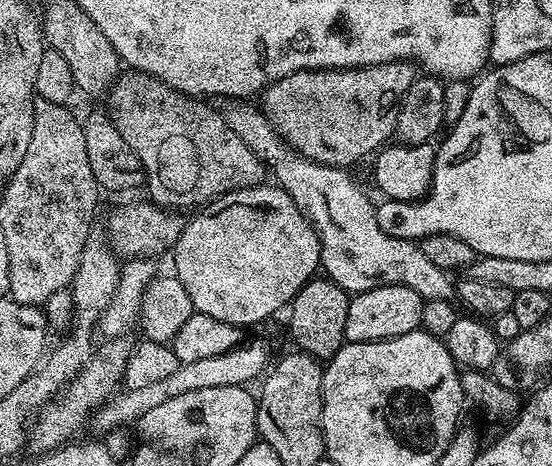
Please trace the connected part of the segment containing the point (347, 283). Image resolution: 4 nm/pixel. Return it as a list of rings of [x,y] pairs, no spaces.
[[[226,97],[219,106],[219,111],[227,122],[227,126],[230,126],[231,130],[235,131],[243,142],[247,142],[247,146],[251,146],[251,150],[256,154],[256,156],[261,160],[262,164],[265,165],[266,169],[270,173],[273,172],[277,175],[276,183],[280,188],[287,193],[297,203],[299,210],[303,215],[309,219],[309,223],[313,225],[313,228],[317,232],[317,237],[321,243],[321,268],[323,269],[324,275],[328,279],[334,280],[344,292],[350,294],[356,294],[359,292],[366,292],[367,290],[375,290],[380,284],[386,284],[387,286],[407,286],[407,290],[415,290],[415,294],[419,294],[422,300],[453,300],[455,296],[455,280],[450,273],[445,272],[439,266],[434,266],[428,258],[423,254],[420,243],[414,242],[412,240],[404,240],[403,238],[391,238],[391,234],[383,234],[383,230],[379,227],[379,222],[377,221],[377,209],[375,207],[374,201],[369,201],[369,196],[364,192],[363,189],[357,185],[357,180],[352,176],[352,171],[346,170],[344,168],[336,168],[335,166],[329,166],[327,164],[320,164],[314,160],[309,160],[306,156],[298,156],[292,148],[288,147],[274,126],[270,123],[269,119],[266,118],[264,111],[257,105],[253,106],[253,102],[243,99],[242,97]]]

